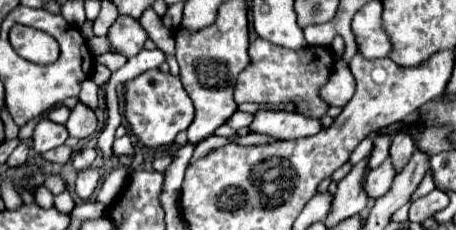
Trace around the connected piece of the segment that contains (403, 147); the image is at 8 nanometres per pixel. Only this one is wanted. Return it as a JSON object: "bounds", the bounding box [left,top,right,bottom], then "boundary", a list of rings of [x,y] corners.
{"bounds":[390,132,414,174],"boundary":[[[402,132],[396,134],[390,146],[390,160],[392,160],[396,174],[408,164],[408,158],[412,158],[412,154],[414,154],[414,142],[410,134],[402,134]]]}

